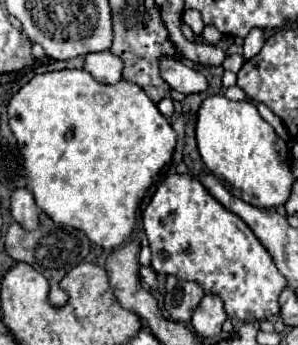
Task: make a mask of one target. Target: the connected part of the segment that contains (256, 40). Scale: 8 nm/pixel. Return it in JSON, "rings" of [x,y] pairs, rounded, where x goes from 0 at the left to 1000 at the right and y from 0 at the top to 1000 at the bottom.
{"rings":[[[849,84],[849,90],[822,107],[822,130],[815,130],[822,154],[815,154],[815,165],[822,165],[822,171],[842,171],[849,159],[862,159],[862,148],[883,136],[883,125],[889,125],[883,90],[876,90],[876,84]]]}

